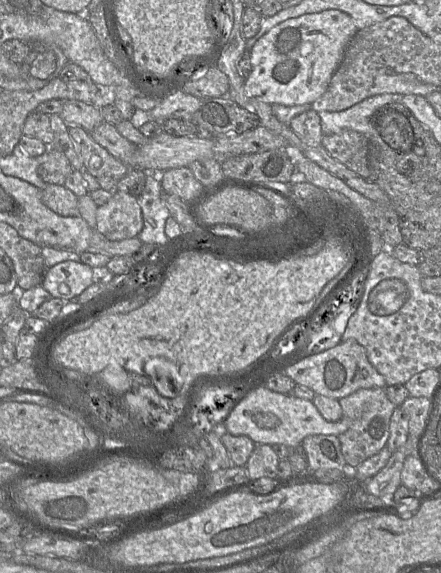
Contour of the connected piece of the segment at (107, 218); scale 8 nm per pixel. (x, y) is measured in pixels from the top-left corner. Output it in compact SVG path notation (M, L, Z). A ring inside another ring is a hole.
M120 191L112 193L112 198L97 208L98 232L112 241L137 237L143 229L142 210L137 198Z

